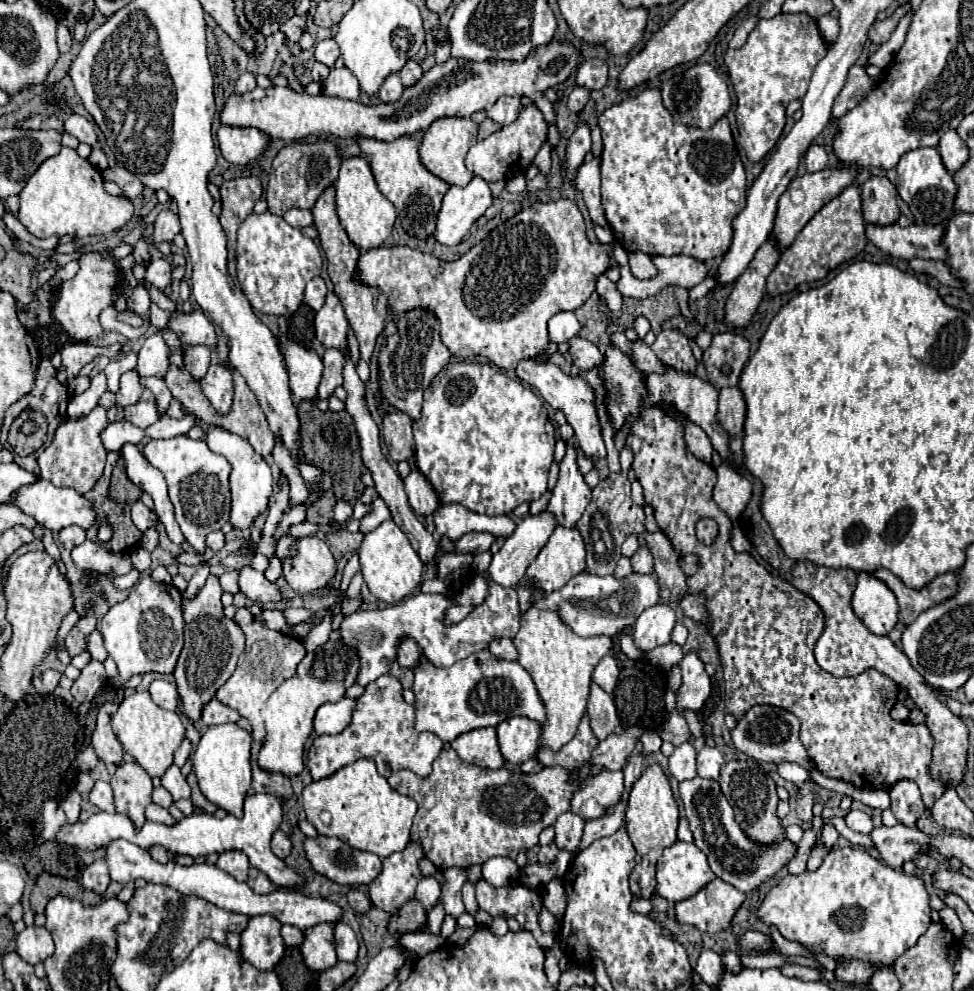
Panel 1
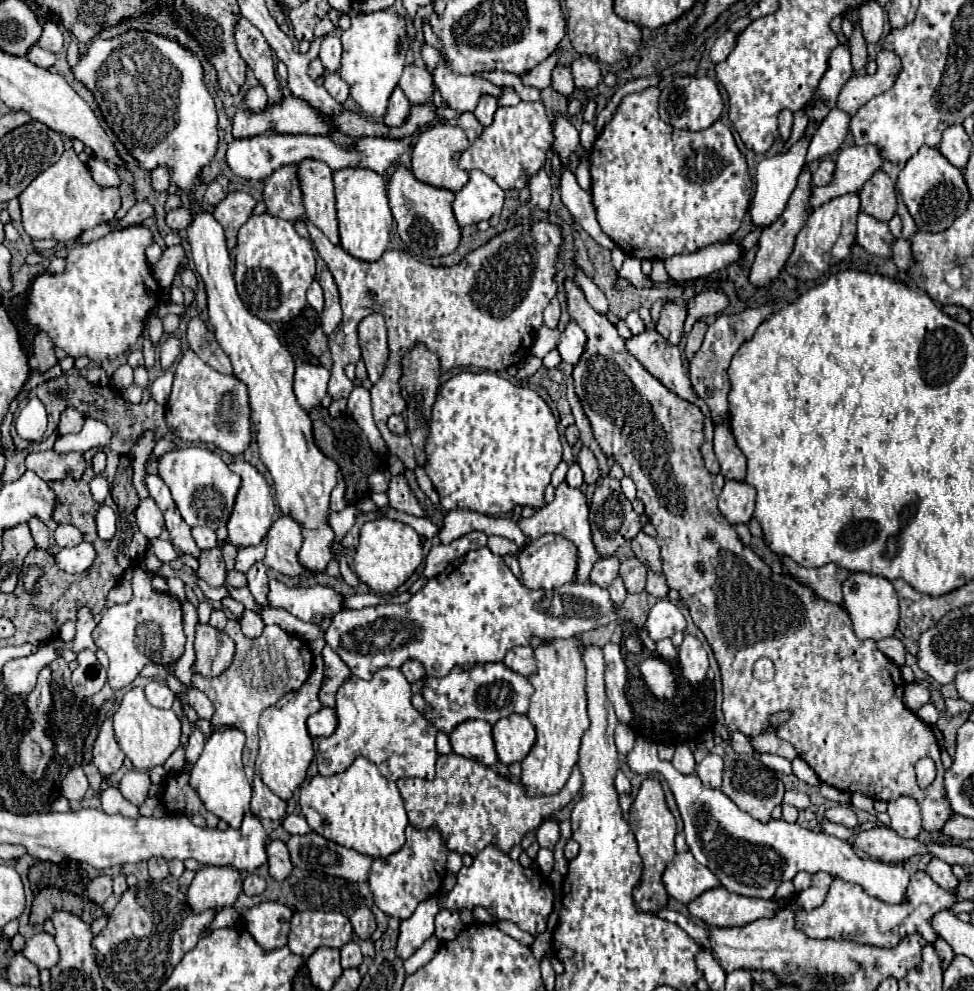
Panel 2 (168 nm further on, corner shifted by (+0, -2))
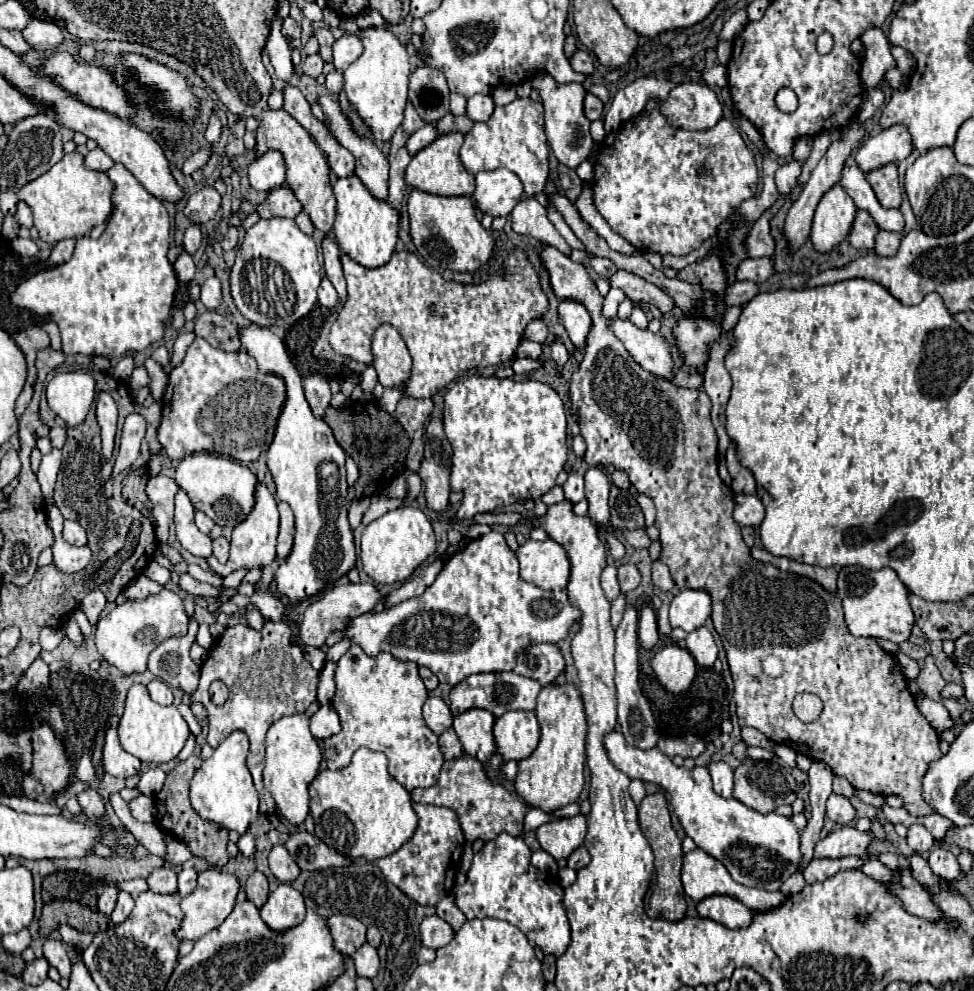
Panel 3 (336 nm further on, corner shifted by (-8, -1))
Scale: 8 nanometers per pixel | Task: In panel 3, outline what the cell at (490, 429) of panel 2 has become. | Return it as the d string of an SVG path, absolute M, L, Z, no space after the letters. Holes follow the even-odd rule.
M468 376L460 382L456 382L444 396L444 432L454 448L454 456L452 456L452 476L450 476L450 484L452 484L452 490L462 490L464 492L464 498L462 498L462 506L458 508L458 512L454 514L456 520L468 520L476 514L482 514L482 512L492 512L494 508L498 506L504 506L504 504L512 504L516 502L518 498L532 498L536 504L542 504L540 502L540 496L544 492L548 492L554 484L556 484L556 476L560 474L560 470L564 468L566 464L566 412L564 412L564 404L558 396L558 392L544 384L544 382L536 382L536 380L528 380L528 382L516 382L516 380L510 380L510 378L496 378L496 376L490 376L490 378L484 378L484 376Z

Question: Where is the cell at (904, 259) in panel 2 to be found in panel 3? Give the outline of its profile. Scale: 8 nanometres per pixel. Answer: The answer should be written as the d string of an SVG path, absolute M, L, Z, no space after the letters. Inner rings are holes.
M880 230L876 234L876 248L874 248L874 252L880 254L880 256L894 256L898 246L900 246L900 238L902 238L902 234L898 234L898 232Z

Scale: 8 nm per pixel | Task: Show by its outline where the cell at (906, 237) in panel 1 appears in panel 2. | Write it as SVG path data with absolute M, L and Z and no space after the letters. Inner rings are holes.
M866 213L858 215L858 233L856 243L862 245L868 253L878 257L892 257L892 233L888 229L888 223L878 221Z

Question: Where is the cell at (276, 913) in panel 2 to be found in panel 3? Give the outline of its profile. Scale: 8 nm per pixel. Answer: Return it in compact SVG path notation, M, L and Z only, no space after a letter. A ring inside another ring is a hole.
M280 884L270 892L268 902L260 908L260 916L276 932L298 926L306 916L304 898L290 884Z

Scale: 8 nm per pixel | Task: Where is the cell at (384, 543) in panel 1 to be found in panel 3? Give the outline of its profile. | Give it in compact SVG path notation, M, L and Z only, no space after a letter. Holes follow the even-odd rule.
M400 506L388 514L376 518L364 528L360 558L364 570L382 584L404 582L430 554L436 552L434 530L426 514L416 506Z

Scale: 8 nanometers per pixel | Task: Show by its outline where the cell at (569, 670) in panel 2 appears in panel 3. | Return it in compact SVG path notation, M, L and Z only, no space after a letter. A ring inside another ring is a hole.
M574 684L544 686L538 696L536 716L542 728L538 748L518 762L518 774L514 778L516 794L532 808L552 814L570 802L576 802L584 788L584 754L586 754L586 712L584 702Z

